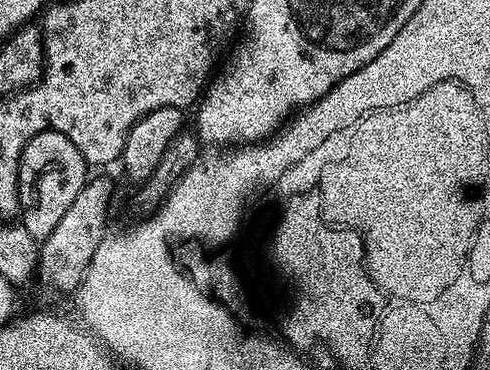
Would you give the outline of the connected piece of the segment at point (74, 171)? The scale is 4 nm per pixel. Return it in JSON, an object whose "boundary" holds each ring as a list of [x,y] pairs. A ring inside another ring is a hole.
{"boundary":[[[41,131],[28,145],[24,145],[24,153],[18,166],[18,209],[20,226],[28,229],[36,240],[44,240],[52,229],[60,222],[60,217],[68,213],[68,205],[76,201],[76,193],[88,178],[86,159],[68,141],[68,137],[59,131]]]}

